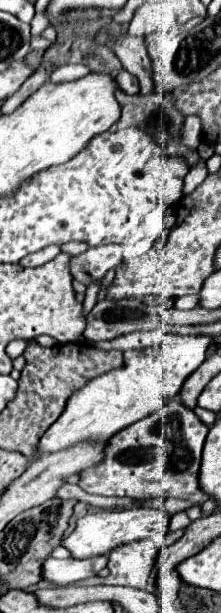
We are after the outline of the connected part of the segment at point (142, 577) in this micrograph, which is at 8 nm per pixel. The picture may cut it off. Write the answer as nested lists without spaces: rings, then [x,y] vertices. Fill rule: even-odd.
[[[136,542],[134,546],[124,544],[108,554],[110,574],[106,578],[88,578],[74,586],[118,585],[156,590],[156,556],[158,548],[152,542]]]

